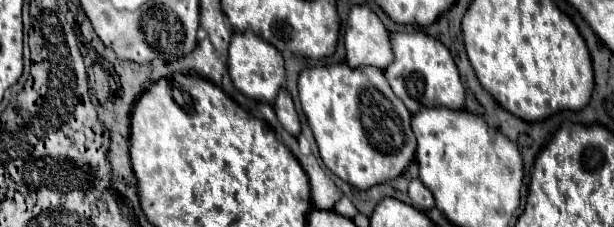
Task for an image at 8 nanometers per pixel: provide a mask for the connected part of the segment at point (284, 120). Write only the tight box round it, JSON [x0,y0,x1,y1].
[274,89,300,137]

